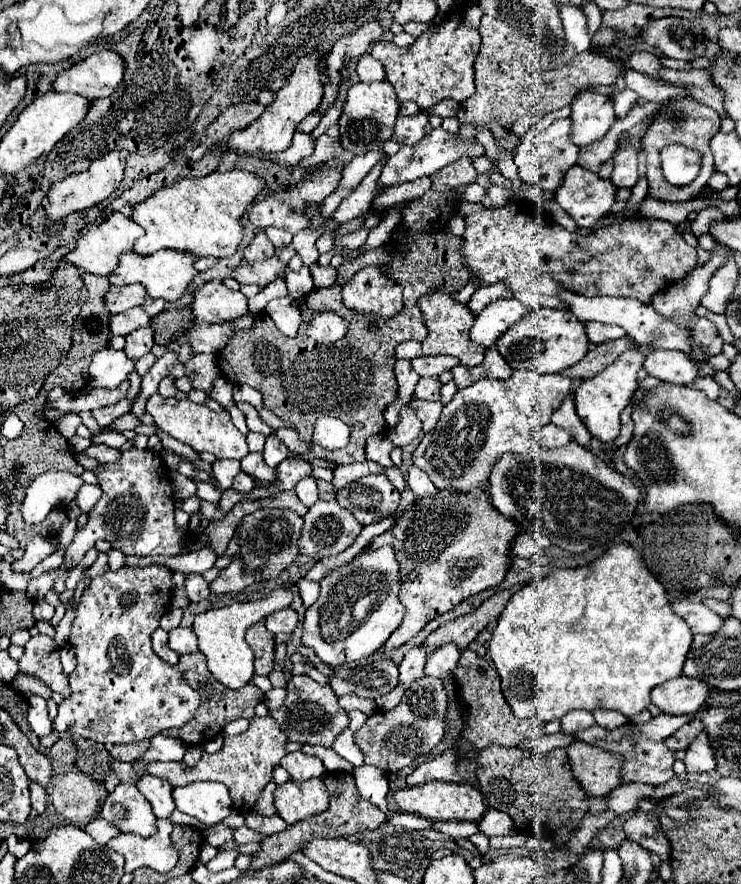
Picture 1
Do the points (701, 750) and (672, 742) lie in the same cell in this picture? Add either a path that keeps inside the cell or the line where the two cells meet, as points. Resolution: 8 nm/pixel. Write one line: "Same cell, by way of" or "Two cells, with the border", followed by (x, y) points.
Two cells, with the border (686, 750), (689, 748), (689, 745), (691, 745), (691, 743), (701, 734), (701, 731), (704, 730)

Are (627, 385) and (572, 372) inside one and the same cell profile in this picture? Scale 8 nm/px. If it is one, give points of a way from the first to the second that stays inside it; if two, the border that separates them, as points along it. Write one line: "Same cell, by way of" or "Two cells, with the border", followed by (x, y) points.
Two cells, with the border (577, 382), (589, 377), (595, 377), (595, 375), (604, 371), (609, 365), (612, 365), (624, 352), (634, 348), (636, 344)

